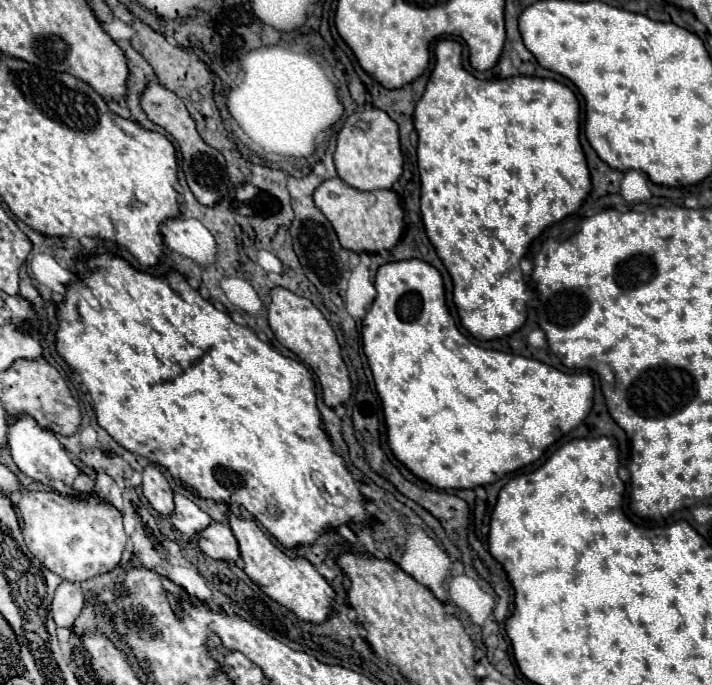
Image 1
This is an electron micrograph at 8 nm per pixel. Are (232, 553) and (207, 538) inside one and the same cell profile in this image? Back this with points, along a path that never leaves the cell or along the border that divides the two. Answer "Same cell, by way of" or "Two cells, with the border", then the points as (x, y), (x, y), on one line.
Same cell, by way of (217, 544)

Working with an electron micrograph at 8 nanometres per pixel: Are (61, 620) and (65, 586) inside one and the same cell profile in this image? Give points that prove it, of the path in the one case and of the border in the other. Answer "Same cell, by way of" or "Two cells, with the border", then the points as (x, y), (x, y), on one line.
Same cell, by way of (68, 603)

